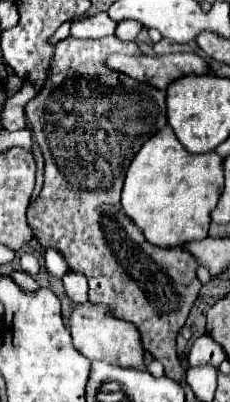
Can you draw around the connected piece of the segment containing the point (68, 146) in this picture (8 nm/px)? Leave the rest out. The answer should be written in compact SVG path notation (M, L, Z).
M68 36L56 45L46 86L26 104L26 116L46 160L44 188L28 206L28 224L34 228L42 246L58 250L70 270L82 272L88 278L88 300L110 306L120 320L130 320L140 332L142 348L162 362L168 376L182 378L182 366L176 354L176 336L200 290L200 280L196 276L198 262L194 262L194 256L190 256L184 248L158 248L150 244L120 206L120 192L132 158L148 138L166 126L166 92L110 72L104 58L112 52L134 54L140 50L134 42L122 42L116 36L98 40L78 40Z

